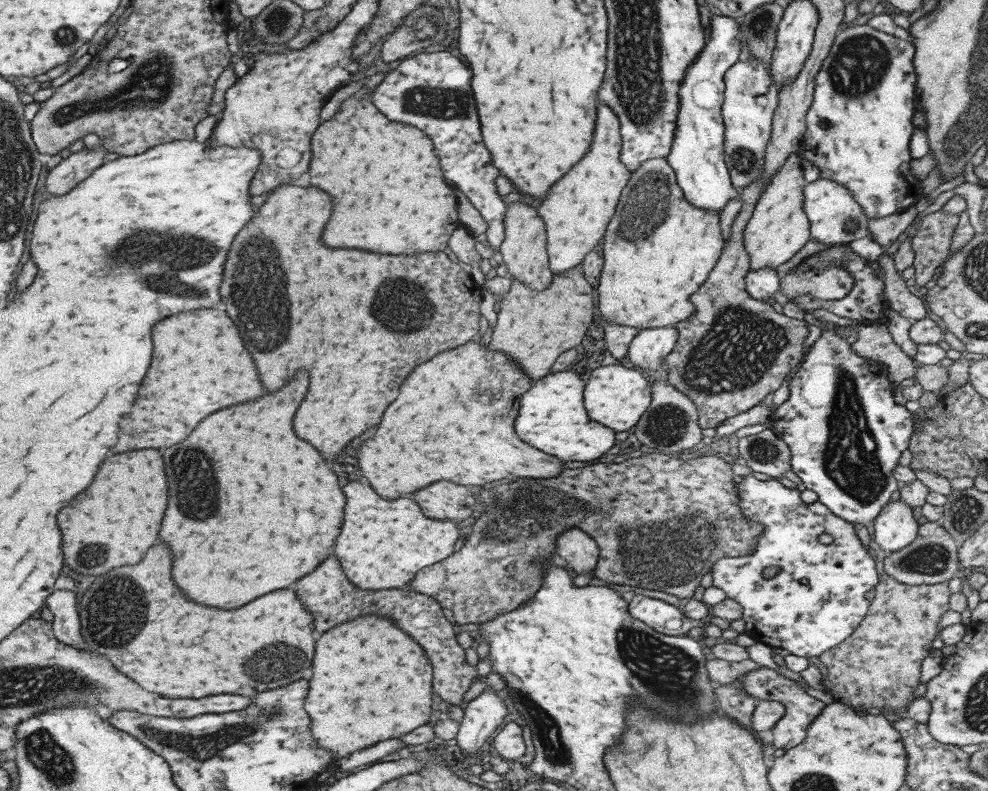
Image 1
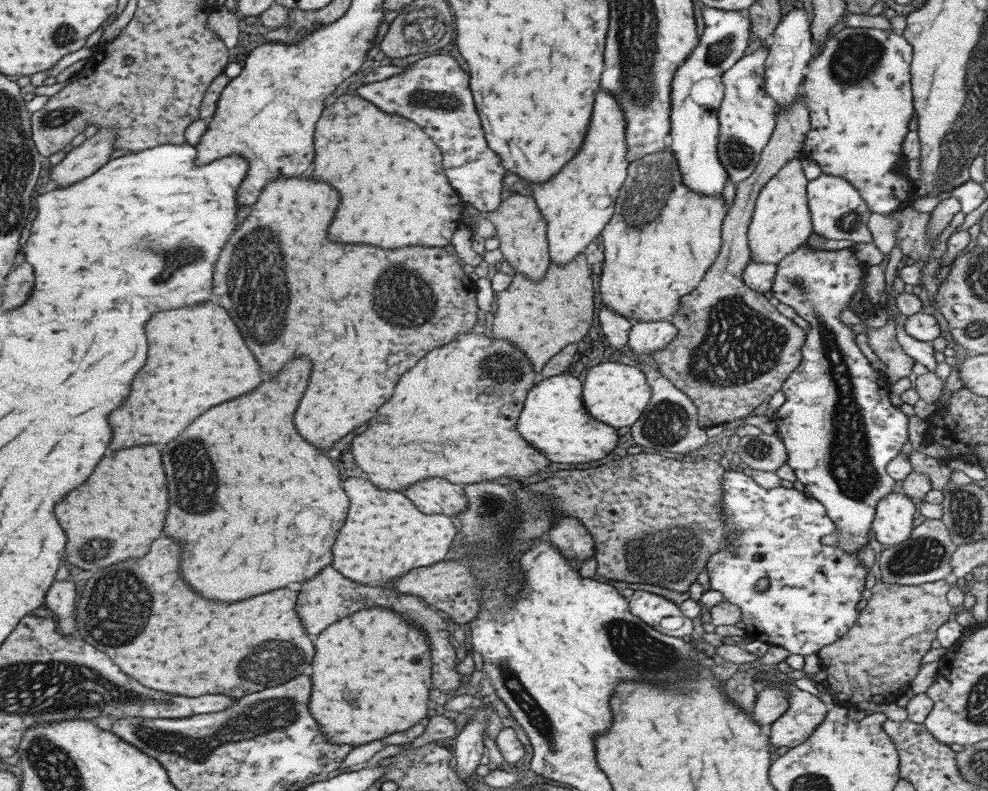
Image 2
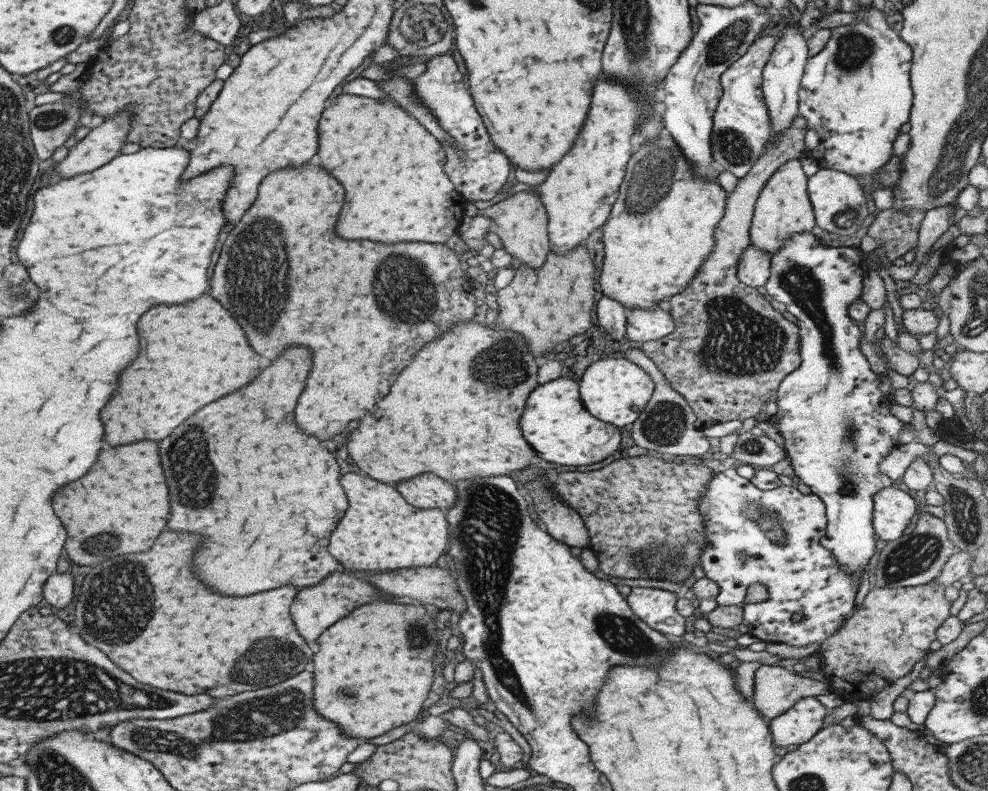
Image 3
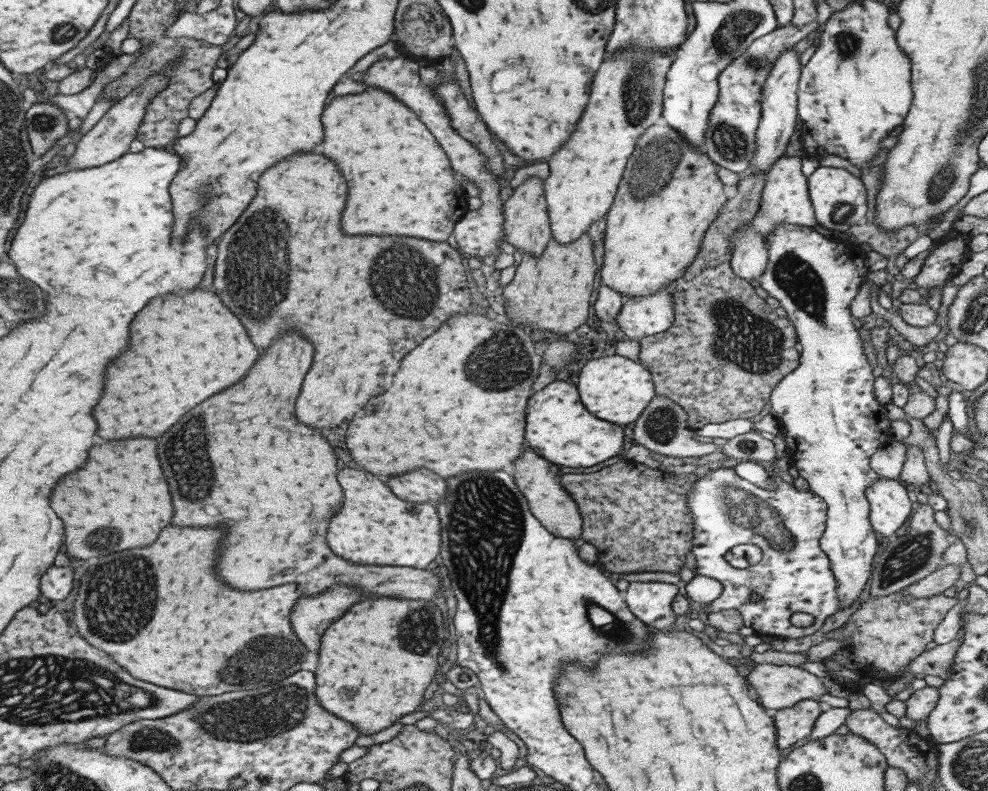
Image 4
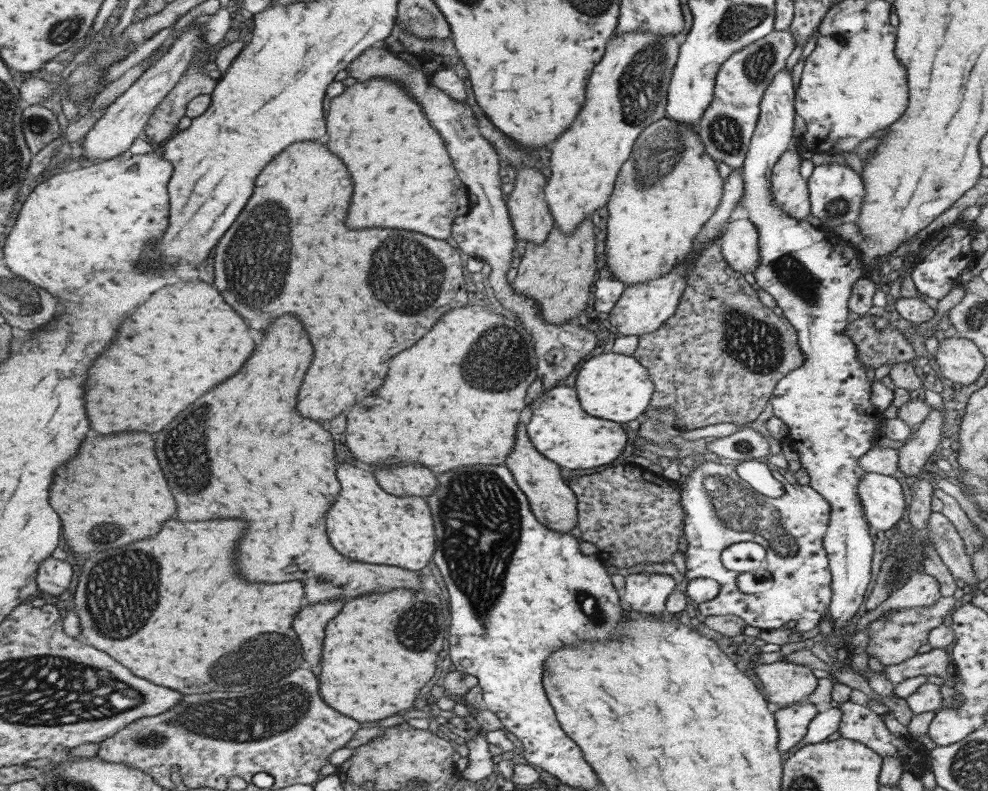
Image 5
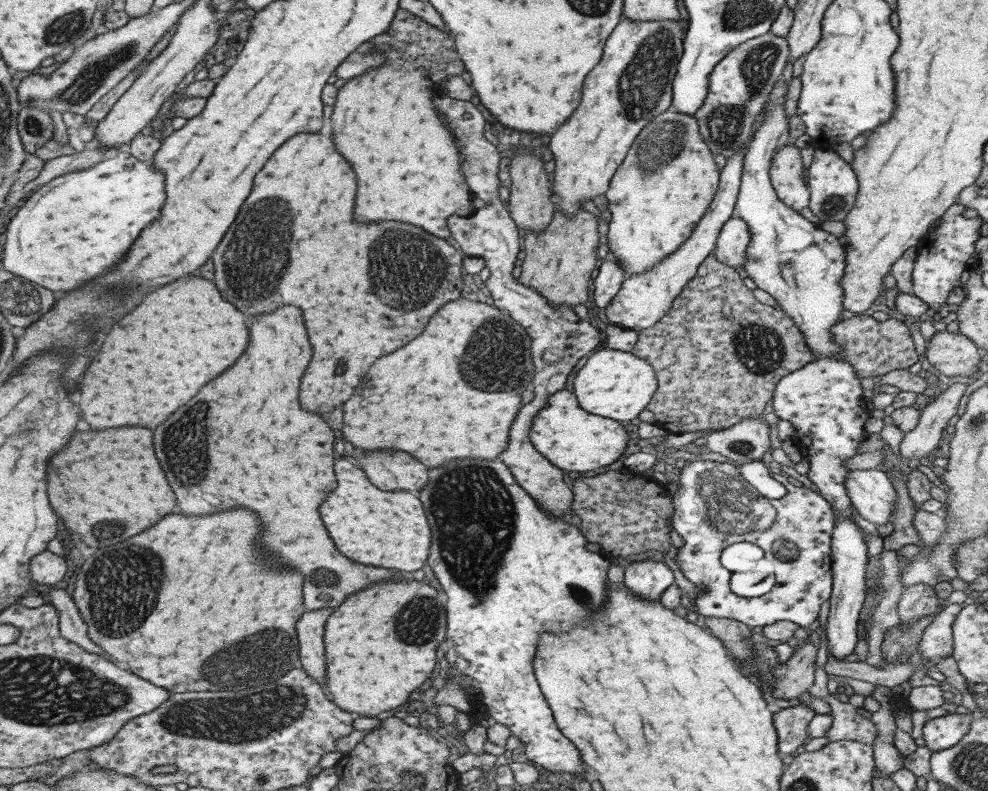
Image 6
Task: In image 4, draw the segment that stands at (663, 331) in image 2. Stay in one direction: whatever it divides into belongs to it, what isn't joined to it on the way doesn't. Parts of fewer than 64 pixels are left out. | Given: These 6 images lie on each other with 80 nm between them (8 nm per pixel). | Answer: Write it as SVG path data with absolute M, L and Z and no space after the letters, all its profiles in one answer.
M672 287L644 297L624 298L616 316L619 330L635 340L666 331L674 319Z

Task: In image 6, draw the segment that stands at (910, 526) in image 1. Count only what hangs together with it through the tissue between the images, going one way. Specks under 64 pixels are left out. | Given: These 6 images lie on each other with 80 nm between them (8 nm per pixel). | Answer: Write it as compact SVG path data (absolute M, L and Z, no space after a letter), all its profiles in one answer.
M883 470L847 471L842 485L852 507L861 518L875 526L891 520L890 512L896 494Z

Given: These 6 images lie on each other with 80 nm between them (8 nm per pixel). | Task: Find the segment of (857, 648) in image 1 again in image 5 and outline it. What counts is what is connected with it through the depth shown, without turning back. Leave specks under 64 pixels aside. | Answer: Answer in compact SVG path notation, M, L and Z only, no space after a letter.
M940 597L931 606L912 606L905 609L889 609L888 617L869 622L869 642L866 649L868 656L875 656L881 665L899 664L911 658L921 644L927 642L928 632L939 626L947 611L958 602L953 597Z

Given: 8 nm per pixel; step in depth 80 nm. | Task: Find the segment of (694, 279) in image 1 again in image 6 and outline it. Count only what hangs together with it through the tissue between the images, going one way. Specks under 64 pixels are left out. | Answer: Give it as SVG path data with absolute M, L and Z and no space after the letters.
M671 105L639 131L604 192L611 216L607 231L609 254L619 266L625 266L623 273L627 271L629 278L651 270L689 238L717 188L719 169L712 155L699 134L694 117L678 113Z

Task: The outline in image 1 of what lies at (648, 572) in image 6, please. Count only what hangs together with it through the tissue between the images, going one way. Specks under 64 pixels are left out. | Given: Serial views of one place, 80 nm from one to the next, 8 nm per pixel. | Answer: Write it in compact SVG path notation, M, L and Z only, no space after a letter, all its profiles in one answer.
M634 594L627 610L634 619L664 635L685 635L697 625L696 620L687 618L675 605L641 594Z

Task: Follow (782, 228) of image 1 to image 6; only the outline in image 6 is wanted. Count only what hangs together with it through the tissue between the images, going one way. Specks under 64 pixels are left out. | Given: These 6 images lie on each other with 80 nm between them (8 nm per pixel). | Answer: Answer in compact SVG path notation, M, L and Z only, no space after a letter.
M791 142L777 149L769 165L768 177L777 198L797 212L808 206L807 188L802 179L799 149Z

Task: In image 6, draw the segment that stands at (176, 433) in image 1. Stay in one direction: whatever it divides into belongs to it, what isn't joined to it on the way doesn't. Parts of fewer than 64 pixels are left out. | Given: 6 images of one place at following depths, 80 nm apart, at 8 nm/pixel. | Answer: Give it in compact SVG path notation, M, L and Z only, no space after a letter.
M181 278L169 286L163 286L159 290L155 290L153 294L149 294L145 298L145 302L135 310L131 312L129 316L125 316L121 322L115 324L115 328L109 332L105 344L103 344L103 350L99 352L99 356L93 360L93 364L89 366L89 372L87 372L87 378L81 386L81 410L83 410L83 418L85 422L91 424L93 430L105 430L105 428L111 428L111 426L145 426L145 428L157 428L161 422L165 422L175 410L179 410L183 404L187 404L207 382L211 382L215 376L219 376L221 372L225 372L229 366L233 366L241 354L247 350L247 344L249 344L249 326L247 326L247 316L237 310L231 302L223 300L219 288L211 282L211 280L205 280L205 278Z

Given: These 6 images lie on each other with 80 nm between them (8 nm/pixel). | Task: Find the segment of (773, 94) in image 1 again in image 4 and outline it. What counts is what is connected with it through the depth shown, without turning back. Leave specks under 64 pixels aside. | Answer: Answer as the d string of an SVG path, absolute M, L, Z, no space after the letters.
M815 20L803 26L777 27L750 42L750 45L717 75L718 93L711 107L706 130L703 133L703 152L721 168L731 172L741 172L750 165L755 150L754 132L761 116L760 93L770 71L771 64L784 50L789 50L799 40L803 40L818 26Z

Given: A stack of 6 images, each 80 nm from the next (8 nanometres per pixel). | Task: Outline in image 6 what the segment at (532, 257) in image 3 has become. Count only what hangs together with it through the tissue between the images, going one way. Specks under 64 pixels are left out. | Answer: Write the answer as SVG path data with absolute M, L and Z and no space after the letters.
M518 147L509 162L509 196L507 201L508 215L513 219L517 228L525 232L540 233L554 216L555 206L550 198L550 185L543 169L543 160L533 155L529 148Z

